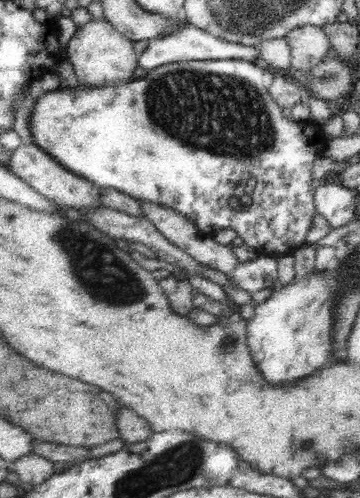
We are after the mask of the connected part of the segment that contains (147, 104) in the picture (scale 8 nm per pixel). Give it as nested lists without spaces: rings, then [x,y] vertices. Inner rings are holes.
[[[222,59],[207,61],[187,61],[183,63],[166,63],[165,65],[150,69],[145,77],[131,81],[126,85],[108,86],[101,88],[59,88],[57,90],[39,95],[33,111],[31,111],[30,132],[33,142],[49,157],[57,160],[59,164],[69,171],[84,177],[87,181],[104,189],[117,189],[134,197],[140,201],[150,201],[169,209],[174,209],[193,224],[203,235],[213,235],[217,230],[231,228],[243,238],[243,244],[258,249],[262,255],[280,255],[292,253],[295,249],[303,246],[305,237],[311,231],[313,217],[315,217],[315,190],[311,186],[311,171],[315,159],[323,156],[325,141],[327,136],[323,134],[322,126],[318,126],[313,121],[297,122],[291,117],[287,118],[281,112],[279,104],[271,98],[267,87],[263,85],[265,77],[265,66],[257,63],[249,63],[241,59]],[[243,175],[253,177],[257,183],[251,191],[251,209],[245,211],[233,211],[229,207],[229,199],[233,197],[233,191],[237,185],[243,183]]]

